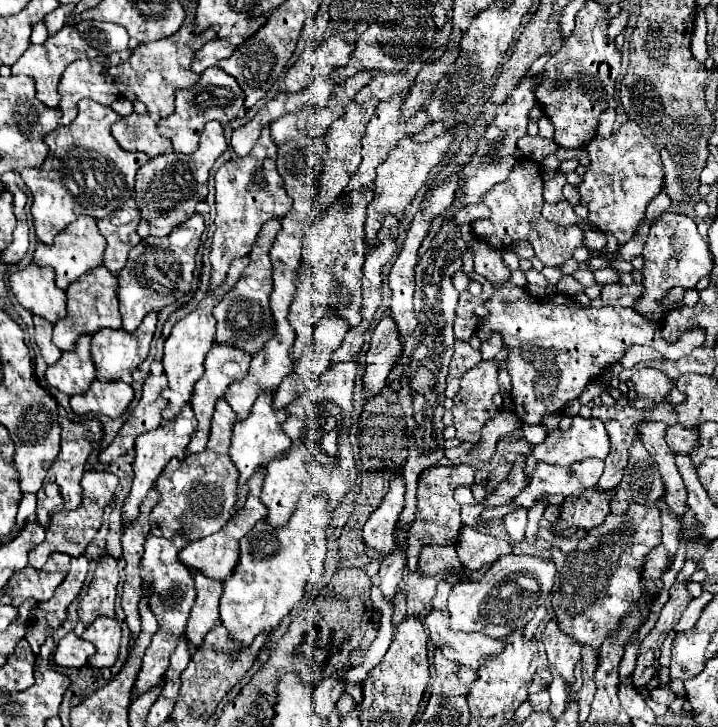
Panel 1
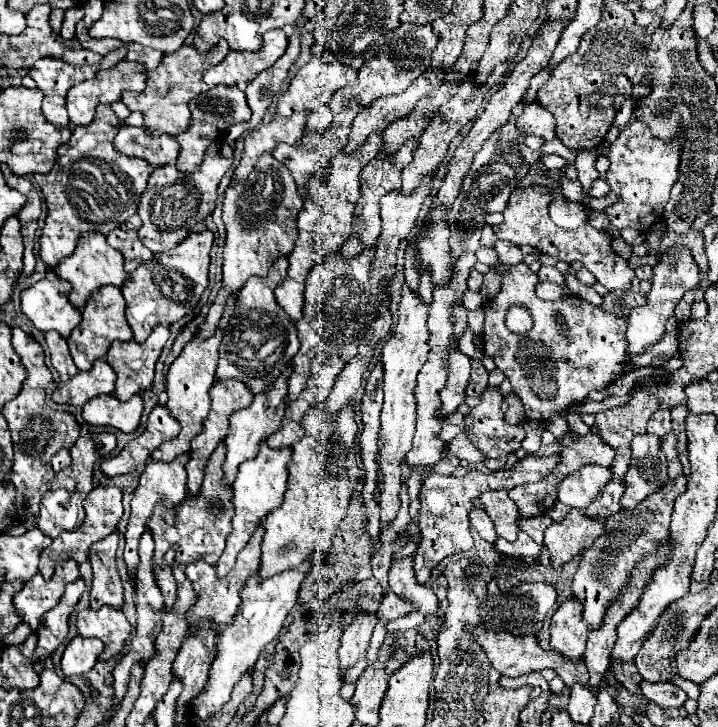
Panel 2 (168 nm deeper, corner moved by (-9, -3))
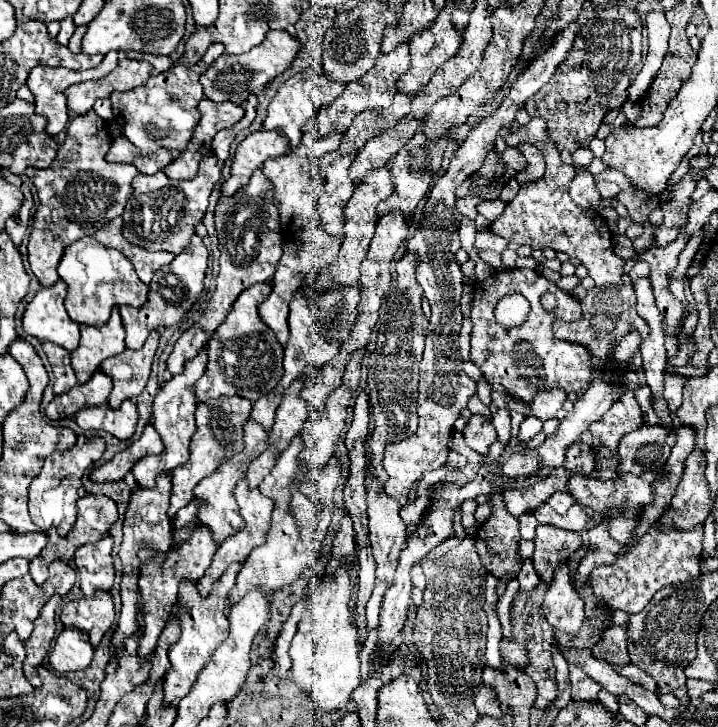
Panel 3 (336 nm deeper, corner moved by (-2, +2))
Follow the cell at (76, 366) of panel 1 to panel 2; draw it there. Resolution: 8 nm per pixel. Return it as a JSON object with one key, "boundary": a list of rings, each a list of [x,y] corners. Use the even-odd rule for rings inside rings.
{"boundary":[[[97,359],[89,371],[79,371],[73,381],[63,383],[69,391],[67,401],[75,407],[83,407],[89,399],[105,393],[113,393],[115,389],[115,371],[105,359]]]}

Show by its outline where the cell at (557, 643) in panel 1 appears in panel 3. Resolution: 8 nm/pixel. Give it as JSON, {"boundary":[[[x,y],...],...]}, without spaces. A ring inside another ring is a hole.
{"boundary":[[[568,562],[558,564],[558,568],[554,570],[554,580],[546,590],[542,602],[542,614],[558,632],[574,636],[582,628],[584,600],[576,592]]]}

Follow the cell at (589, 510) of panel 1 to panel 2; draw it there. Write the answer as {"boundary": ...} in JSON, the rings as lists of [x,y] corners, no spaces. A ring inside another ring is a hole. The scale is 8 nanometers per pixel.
{"boundary":[[[571,509],[561,523],[553,523],[545,529],[545,545],[551,553],[551,565],[557,569],[569,563],[575,555],[593,545],[601,533],[605,533],[605,525],[599,519],[587,517],[579,509]]]}

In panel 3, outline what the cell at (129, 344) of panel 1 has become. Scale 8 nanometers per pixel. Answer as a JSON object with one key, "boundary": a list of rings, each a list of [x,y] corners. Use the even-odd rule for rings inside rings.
{"boundary":[[[150,332],[146,344],[140,350],[126,348],[122,354],[102,362],[100,370],[114,382],[112,394],[108,398],[108,406],[112,410],[118,410],[124,400],[140,396],[140,392],[148,382],[156,348],[158,348],[158,332]]]}

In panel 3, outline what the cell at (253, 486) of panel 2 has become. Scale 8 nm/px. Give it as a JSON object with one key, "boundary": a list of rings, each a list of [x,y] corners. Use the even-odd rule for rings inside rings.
{"boundary":[[[246,480],[238,482],[238,486],[236,486],[236,490],[234,490],[234,496],[236,496],[236,500],[238,500],[240,514],[242,514],[242,518],[244,518],[244,530],[242,530],[242,532],[236,532],[234,536],[230,536],[230,538],[216,550],[210,568],[208,568],[206,574],[198,580],[198,592],[200,592],[200,596],[204,596],[204,598],[210,594],[212,584],[226,572],[226,568],[228,568],[232,562],[246,562],[246,558],[250,556],[250,552],[252,552],[256,546],[262,546],[262,544],[266,542],[266,534],[268,534],[268,530],[270,530],[270,514],[272,514],[274,502],[272,502],[268,496],[262,496],[258,490],[248,490]]]}

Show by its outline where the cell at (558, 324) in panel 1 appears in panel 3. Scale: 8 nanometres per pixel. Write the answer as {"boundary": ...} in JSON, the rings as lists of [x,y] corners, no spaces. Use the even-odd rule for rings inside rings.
{"boundary":[[[502,270],[494,272],[482,282],[474,284],[474,300],[472,300],[472,352],[470,360],[484,372],[486,380],[490,384],[500,382],[506,392],[522,402],[532,402],[534,396],[542,390],[548,390],[556,384],[560,384],[566,392],[578,392],[586,390],[590,384],[592,368],[590,368],[590,356],[586,348],[580,344],[570,344],[564,340],[554,338],[552,324],[556,320],[562,322],[574,322],[580,320],[580,302],[570,296],[568,292],[562,292],[556,288],[554,282],[540,276],[536,270]],[[544,292],[554,292],[558,298],[558,304],[552,312],[544,310],[540,304],[540,296]],[[508,294],[522,294],[530,302],[528,320],[520,324],[518,328],[502,328],[494,318],[494,308],[500,302],[500,298]]]}

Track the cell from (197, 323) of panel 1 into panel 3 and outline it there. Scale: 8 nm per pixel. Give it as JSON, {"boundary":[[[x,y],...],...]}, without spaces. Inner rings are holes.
{"boundary":[[[200,352],[194,360],[188,360],[184,366],[184,372],[180,376],[174,376],[158,394],[154,400],[154,428],[160,434],[162,442],[164,442],[164,452],[160,456],[146,456],[146,460],[138,460],[138,464],[134,464],[132,474],[134,480],[138,484],[140,490],[144,488],[152,488],[156,478],[162,474],[170,474],[176,466],[182,466],[188,462],[188,444],[190,444],[190,436],[196,432],[196,422],[194,422],[194,410],[196,410],[196,402],[194,402],[194,382],[202,376],[202,372],[206,370],[206,362],[208,356],[206,352]]]}

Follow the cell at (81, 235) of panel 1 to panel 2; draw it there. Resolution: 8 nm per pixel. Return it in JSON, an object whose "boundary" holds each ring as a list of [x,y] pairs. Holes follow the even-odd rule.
{"boundary":[[[85,233],[85,235],[81,235],[73,255],[65,257],[65,261],[61,261],[53,269],[53,273],[57,277],[61,277],[61,279],[67,279],[73,285],[73,289],[69,293],[69,301],[75,307],[79,307],[79,309],[85,305],[85,301],[89,299],[93,289],[97,289],[101,285],[109,285],[109,283],[121,287],[121,281],[125,281],[125,277],[127,277],[127,273],[123,271],[123,257],[121,257],[121,253],[117,253],[117,249],[109,247],[105,235],[101,235],[101,233]]]}

